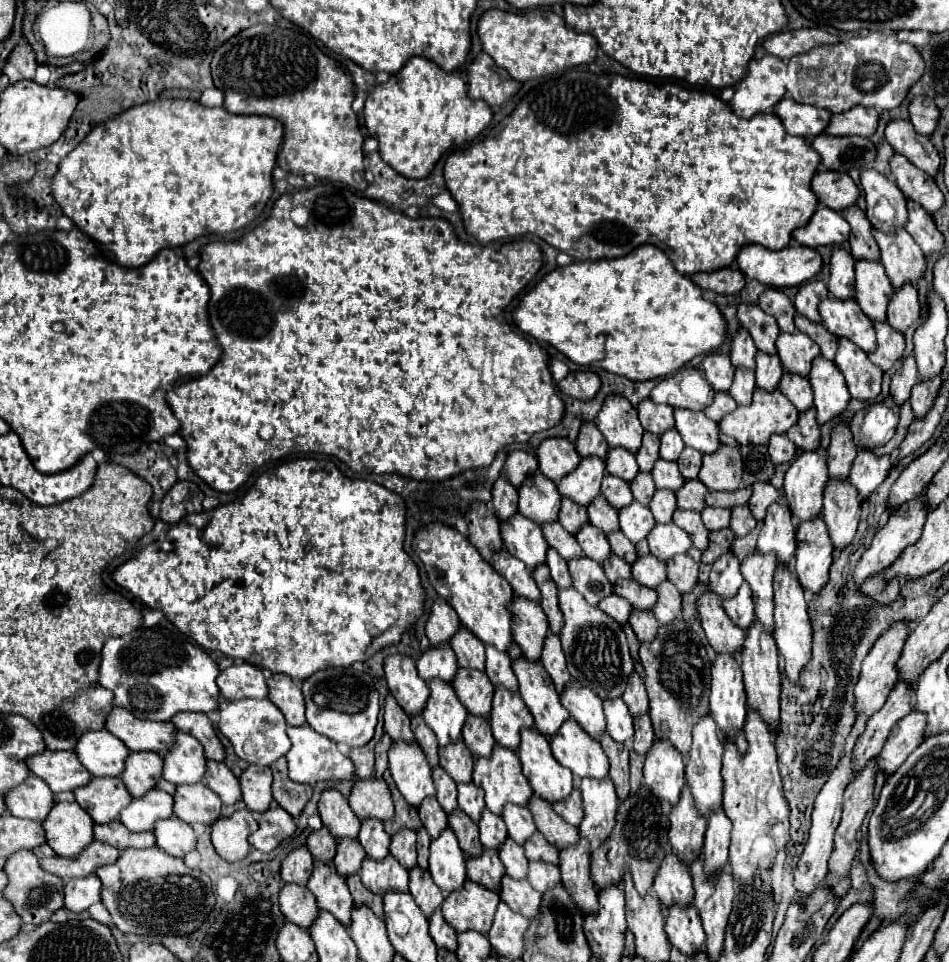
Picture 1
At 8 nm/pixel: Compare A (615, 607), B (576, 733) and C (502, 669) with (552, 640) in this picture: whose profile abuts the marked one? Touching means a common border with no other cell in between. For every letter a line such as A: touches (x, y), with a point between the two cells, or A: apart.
A: apart
B: apart
C: apart

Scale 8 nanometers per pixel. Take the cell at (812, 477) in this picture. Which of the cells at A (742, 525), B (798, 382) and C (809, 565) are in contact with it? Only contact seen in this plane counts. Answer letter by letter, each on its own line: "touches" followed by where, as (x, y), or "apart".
A: apart
B: apart
C: touches (809, 518)

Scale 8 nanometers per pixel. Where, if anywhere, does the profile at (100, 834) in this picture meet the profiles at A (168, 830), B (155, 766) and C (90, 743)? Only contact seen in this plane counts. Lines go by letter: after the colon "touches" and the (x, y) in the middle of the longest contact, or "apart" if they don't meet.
A: touches (154, 838)
B: apart
C: apart

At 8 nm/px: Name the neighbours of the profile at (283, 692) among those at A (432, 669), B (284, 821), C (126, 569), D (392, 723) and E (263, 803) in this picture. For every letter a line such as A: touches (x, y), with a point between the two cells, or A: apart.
A: apart
B: apart
C: touches (288, 676)
D: apart
E: apart

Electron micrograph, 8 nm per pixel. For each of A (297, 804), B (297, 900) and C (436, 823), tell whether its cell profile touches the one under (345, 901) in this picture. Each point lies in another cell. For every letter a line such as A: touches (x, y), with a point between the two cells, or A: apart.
A: apart
B: touches (314, 896)
C: apart

